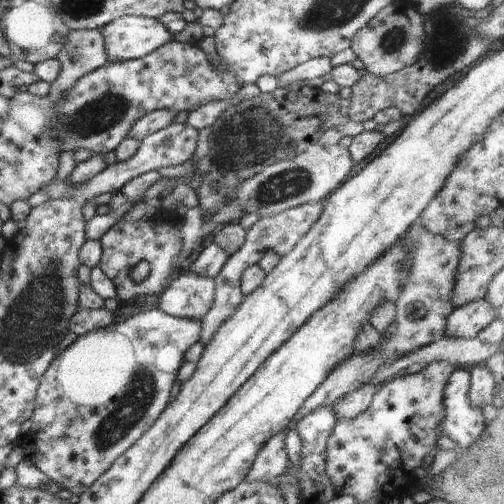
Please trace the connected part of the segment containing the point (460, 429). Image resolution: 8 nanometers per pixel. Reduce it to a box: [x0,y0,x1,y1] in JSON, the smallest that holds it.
[441,369,485,450]

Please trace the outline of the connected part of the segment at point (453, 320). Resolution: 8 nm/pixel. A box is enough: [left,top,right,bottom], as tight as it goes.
[445,298,496,339]

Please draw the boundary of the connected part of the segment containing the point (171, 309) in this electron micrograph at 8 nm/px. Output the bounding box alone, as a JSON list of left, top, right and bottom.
[159,272,215,320]

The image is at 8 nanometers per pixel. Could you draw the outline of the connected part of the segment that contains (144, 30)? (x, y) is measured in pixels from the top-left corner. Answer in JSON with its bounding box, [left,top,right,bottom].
[101,15,171,63]

